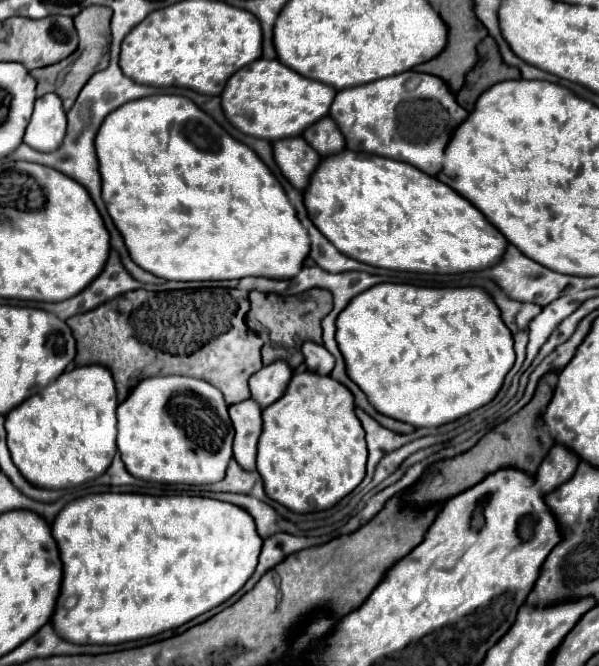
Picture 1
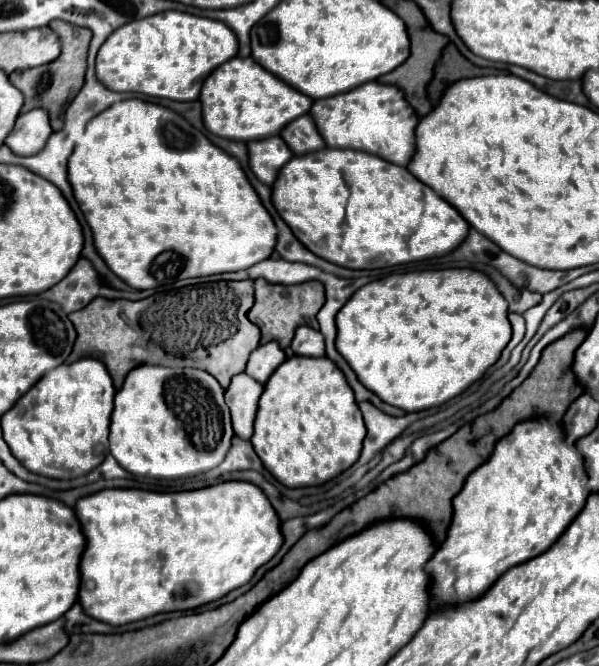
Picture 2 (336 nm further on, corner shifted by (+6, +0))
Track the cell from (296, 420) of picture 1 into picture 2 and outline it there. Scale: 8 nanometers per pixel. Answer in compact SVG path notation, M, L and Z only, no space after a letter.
M293 355L265 383L251 443L277 481L287 487L311 487L349 469L361 455L365 433L353 389L341 369L327 357Z

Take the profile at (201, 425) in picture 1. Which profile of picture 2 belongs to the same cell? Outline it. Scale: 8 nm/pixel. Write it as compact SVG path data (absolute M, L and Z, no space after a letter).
M135 367L115 395L109 451L119 465L141 477L181 479L217 467L233 437L223 387L203 369Z

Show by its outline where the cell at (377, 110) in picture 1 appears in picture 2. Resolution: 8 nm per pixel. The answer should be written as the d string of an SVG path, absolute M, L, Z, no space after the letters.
M377 81L365 83L347 93L313 101L309 111L317 131L327 147L357 149L373 153L389 163L405 167L415 151L415 127L419 123L413 107L405 101L403 91L395 85L381 85Z

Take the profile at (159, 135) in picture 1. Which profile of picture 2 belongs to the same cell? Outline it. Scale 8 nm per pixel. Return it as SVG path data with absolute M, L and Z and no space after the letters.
M125 99L125 101L113 103L109 109L105 109L97 117L93 117L89 121L89 125L85 127L85 133L79 137L75 151L69 157L67 175L69 175L69 183L73 187L73 195L79 203L79 209L83 211L85 221L93 231L93 243L95 243L97 253L103 257L107 267L133 289L155 289L173 279L205 277L205 275L215 275L215 273L249 269L249 265L263 261L275 249L277 227L275 227L271 215L267 213L267 209L261 205L255 189L247 181L239 161L235 157L227 155L223 149L215 147L201 131L197 131L179 113L175 113L167 107L161 107L161 105L155 105L149 101L141 101L141 99Z

